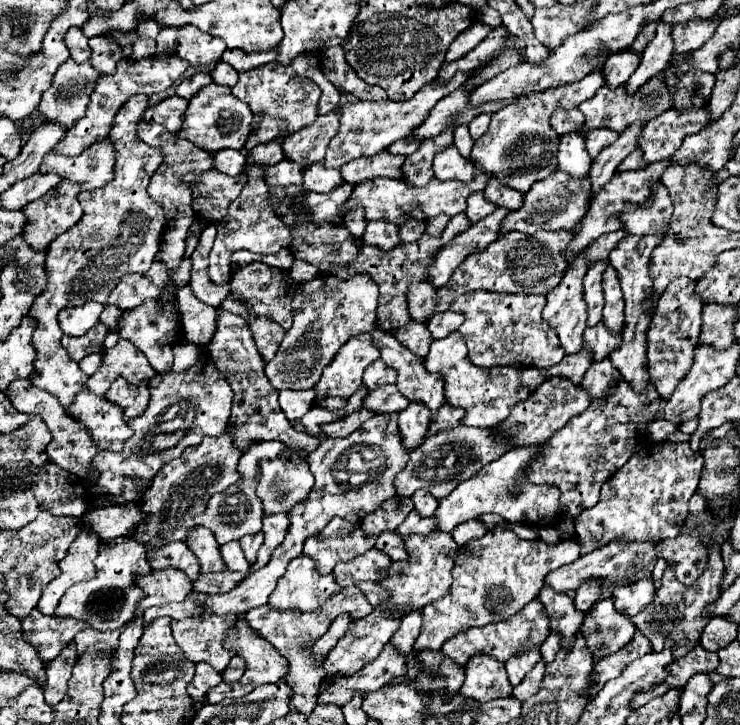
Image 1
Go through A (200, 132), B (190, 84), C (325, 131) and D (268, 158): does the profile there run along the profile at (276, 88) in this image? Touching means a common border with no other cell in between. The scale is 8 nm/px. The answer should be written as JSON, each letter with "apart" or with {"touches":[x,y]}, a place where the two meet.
{"A":{"touches":[249,109]},"B":"apart","C":{"touches":[303,127]},"D":{"touches":[269,140]}}

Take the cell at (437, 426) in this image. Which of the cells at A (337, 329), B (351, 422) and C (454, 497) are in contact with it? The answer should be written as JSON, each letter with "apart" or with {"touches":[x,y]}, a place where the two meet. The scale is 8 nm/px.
{"A":"apart","B":"apart","C":"apart"}

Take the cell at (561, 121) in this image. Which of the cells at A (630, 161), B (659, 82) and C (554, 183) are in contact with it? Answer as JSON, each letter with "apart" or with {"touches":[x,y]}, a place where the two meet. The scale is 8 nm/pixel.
{"A":"apart","B":{"touches":[582,118]},"C":"apart"}

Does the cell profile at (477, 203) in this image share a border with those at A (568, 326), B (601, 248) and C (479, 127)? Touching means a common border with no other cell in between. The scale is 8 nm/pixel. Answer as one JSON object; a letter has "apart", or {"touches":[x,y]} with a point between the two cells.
{"A":"apart","B":"apart","C":"apart"}

